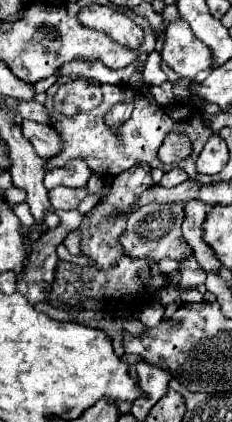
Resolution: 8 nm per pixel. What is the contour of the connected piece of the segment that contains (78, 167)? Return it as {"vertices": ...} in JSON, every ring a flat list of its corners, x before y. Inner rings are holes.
{"vertices":[[71,160,61,168,47,170,45,174,45,188,51,190,55,186,69,186,69,188,83,188,91,176,91,170,85,160]]}

